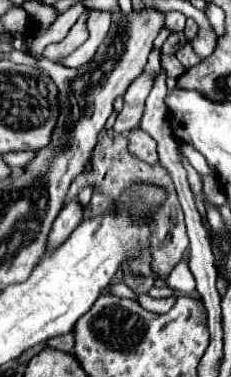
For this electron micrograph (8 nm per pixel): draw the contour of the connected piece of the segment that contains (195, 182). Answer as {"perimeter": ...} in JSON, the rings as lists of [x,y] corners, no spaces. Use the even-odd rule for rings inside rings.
{"perimeter":[[[179,152],[179,160],[181,160],[181,164],[187,168],[187,180],[189,180],[189,186],[191,186],[191,190],[195,190],[195,194],[201,194],[199,190],[201,190],[201,178],[199,178],[199,174],[193,170],[193,166],[187,162],[187,158]]]}

